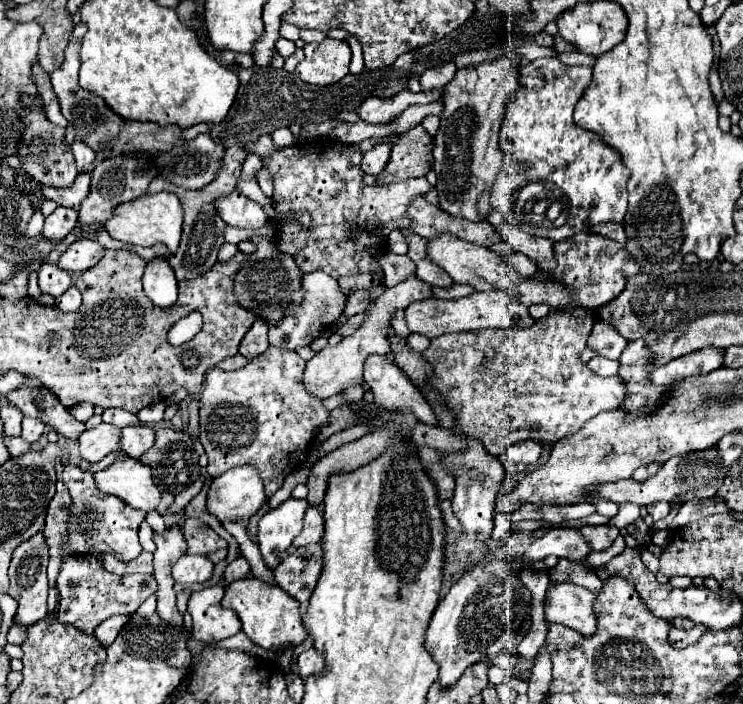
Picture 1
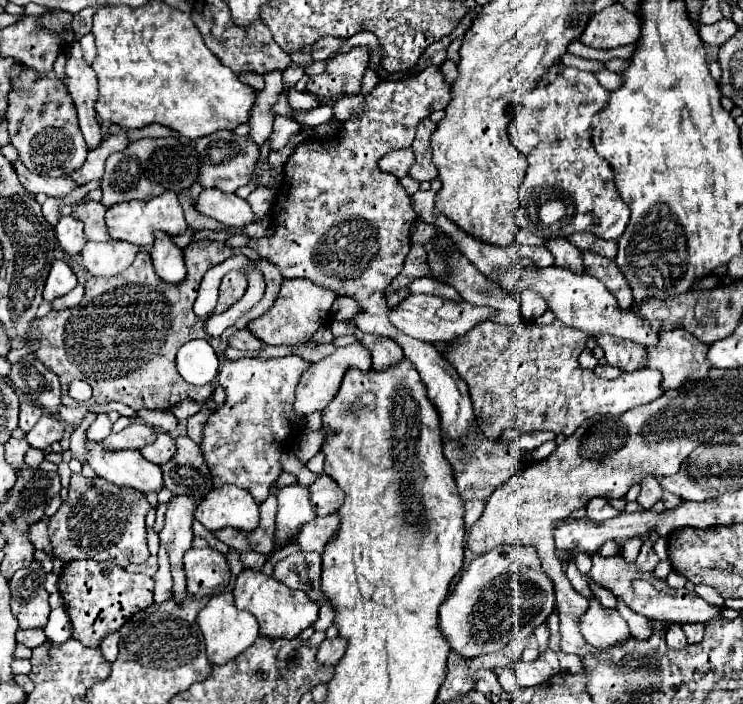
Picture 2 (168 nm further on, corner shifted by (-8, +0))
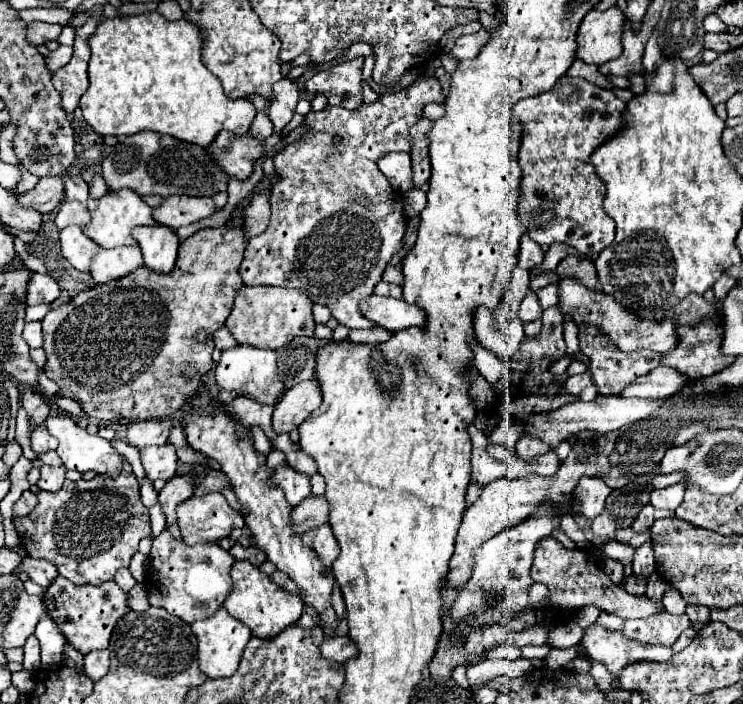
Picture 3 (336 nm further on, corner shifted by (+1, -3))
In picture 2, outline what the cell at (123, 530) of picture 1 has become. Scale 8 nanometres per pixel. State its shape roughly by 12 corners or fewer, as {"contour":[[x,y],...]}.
{"contour":[[72,473],[52,547],[118,567],[150,557],[140,491]]}

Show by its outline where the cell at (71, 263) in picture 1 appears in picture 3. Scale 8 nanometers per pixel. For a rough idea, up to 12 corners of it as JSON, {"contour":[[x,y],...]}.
{"contour":[[139,246],[101,250],[93,260],[95,284],[119,280],[143,266]]}

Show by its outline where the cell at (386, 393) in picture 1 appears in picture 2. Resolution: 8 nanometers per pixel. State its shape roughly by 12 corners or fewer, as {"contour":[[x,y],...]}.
{"contour":[[364,335],[374,371],[384,371],[404,359],[392,339]]}

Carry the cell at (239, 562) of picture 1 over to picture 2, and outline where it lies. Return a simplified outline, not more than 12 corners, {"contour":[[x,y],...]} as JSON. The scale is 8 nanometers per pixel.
{"contour":[[256,551],[240,553],[246,569],[260,571],[266,555]]}

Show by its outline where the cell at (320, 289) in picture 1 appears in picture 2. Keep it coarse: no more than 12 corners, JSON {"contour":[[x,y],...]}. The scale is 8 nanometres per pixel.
{"contour":[[286,279],[250,323],[266,345],[300,345],[336,299],[310,279]]}

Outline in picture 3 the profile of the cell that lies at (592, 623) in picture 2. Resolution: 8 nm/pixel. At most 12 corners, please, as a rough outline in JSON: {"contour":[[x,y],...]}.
{"contour":[[599,624],[585,630],[587,658],[613,678],[635,662],[667,662],[671,648],[629,640]]}

